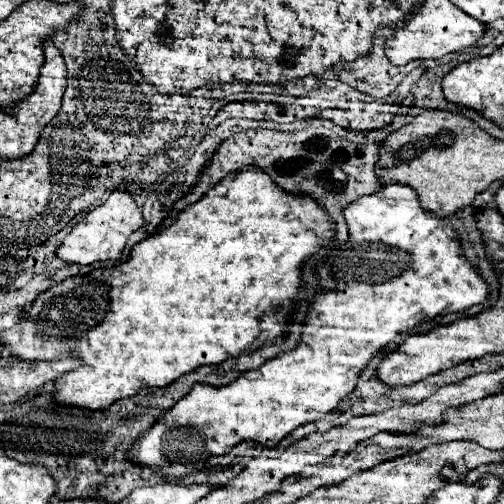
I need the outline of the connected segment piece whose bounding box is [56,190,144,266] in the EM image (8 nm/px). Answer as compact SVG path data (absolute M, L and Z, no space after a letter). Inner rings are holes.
M114 190L110 194L110 198L94 208L92 212L88 212L78 224L76 228L64 238L64 242L60 244L60 248L56 250L58 258L66 260L66 262L74 262L74 264L92 264L92 262L106 262L106 260L118 260L124 244L128 240L128 236L142 228L144 218L142 218L142 210L136 206L134 198L130 192L122 192L122 190Z

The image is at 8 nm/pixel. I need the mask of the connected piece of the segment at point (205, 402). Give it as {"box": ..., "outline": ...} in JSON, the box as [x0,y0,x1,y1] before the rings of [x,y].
{"box":[128,184,488,476],"outline":[[[386,184],[384,188],[380,188],[376,194],[370,194],[370,196],[362,196],[360,200],[348,204],[344,210],[342,210],[344,218],[346,218],[346,224],[348,224],[348,240],[344,246],[338,246],[332,256],[328,260],[322,260],[318,266],[316,266],[316,272],[314,276],[318,276],[318,286],[320,286],[320,294],[316,294],[312,300],[310,300],[310,306],[308,306],[308,316],[306,316],[306,324],[304,324],[304,330],[302,330],[302,340],[300,344],[294,348],[294,350],[288,350],[288,352],[282,352],[278,354],[276,358],[268,360],[266,364],[262,364],[260,368],[256,370],[248,370],[248,372],[242,372],[234,382],[226,384],[226,386],[210,386],[210,384],[194,384],[194,388],[182,398],[178,400],[176,406],[172,406],[168,412],[164,412],[162,416],[158,416],[158,420],[154,422],[154,426],[144,432],[140,436],[140,440],[136,440],[130,450],[128,450],[128,460],[138,464],[138,466],[148,466],[152,468],[154,472],[160,472],[162,476],[166,476],[166,464],[174,462],[170,460],[168,456],[170,454],[176,454],[176,456],[190,456],[190,454],[196,454],[196,456],[202,456],[204,452],[208,456],[222,456],[222,454],[228,454],[232,446],[240,444],[240,442],[246,442],[246,440],[252,440],[252,442],[258,442],[262,446],[268,446],[268,448],[274,448],[284,436],[288,436],[294,428],[302,426],[302,424],[308,424],[308,422],[316,422],[316,420],[322,420],[330,410],[336,408],[336,404],[348,396],[348,392],[352,392],[352,388],[356,386],[356,380],[358,380],[358,372],[364,370],[364,366],[390,342],[394,340],[400,332],[406,332],[410,328],[414,328],[414,324],[420,324],[422,320],[428,320],[428,318],[434,318],[438,316],[440,312],[462,312],[462,310],[468,310],[470,306],[474,304],[480,304],[488,298],[488,284],[478,276],[478,272],[474,270],[474,266],[462,256],[460,252],[460,238],[458,234],[454,232],[454,228],[450,226],[450,222],[446,218],[438,218],[438,216],[428,216],[428,212],[424,212],[420,208],[420,202],[416,200],[416,194],[412,194],[410,188],[404,188],[402,184]]]}

